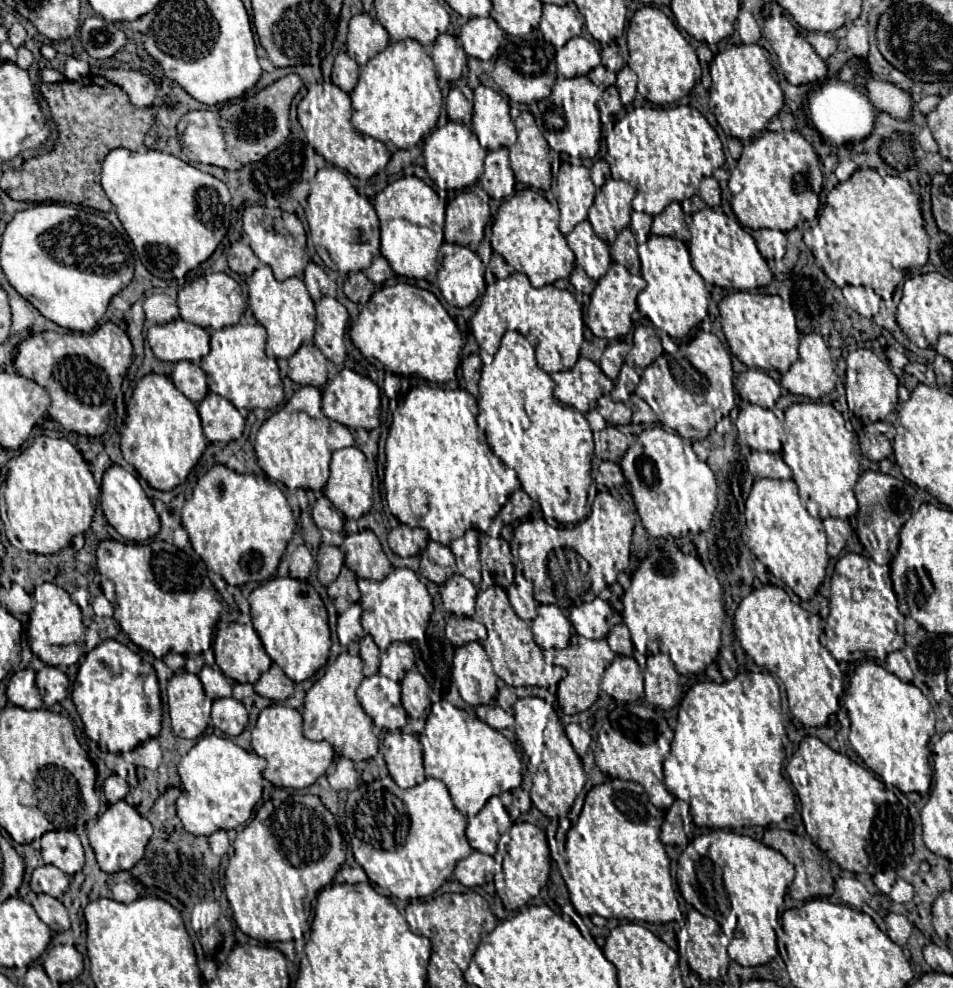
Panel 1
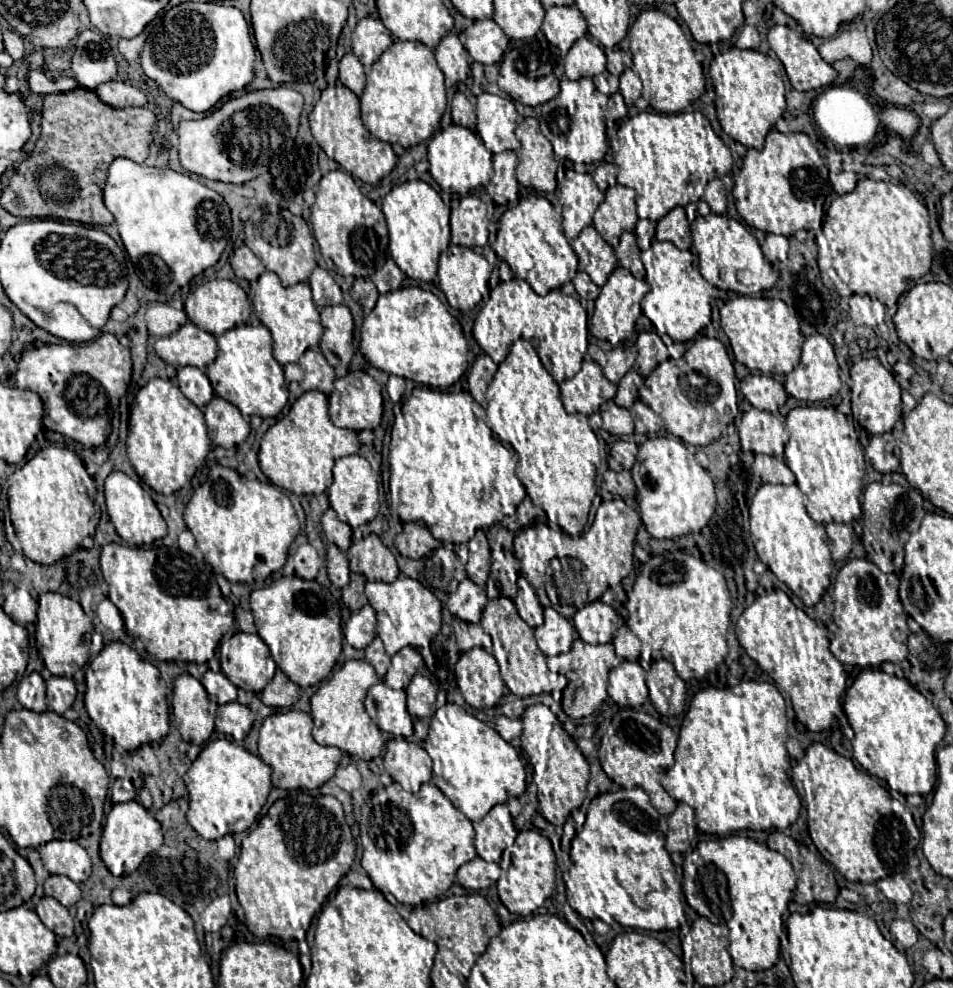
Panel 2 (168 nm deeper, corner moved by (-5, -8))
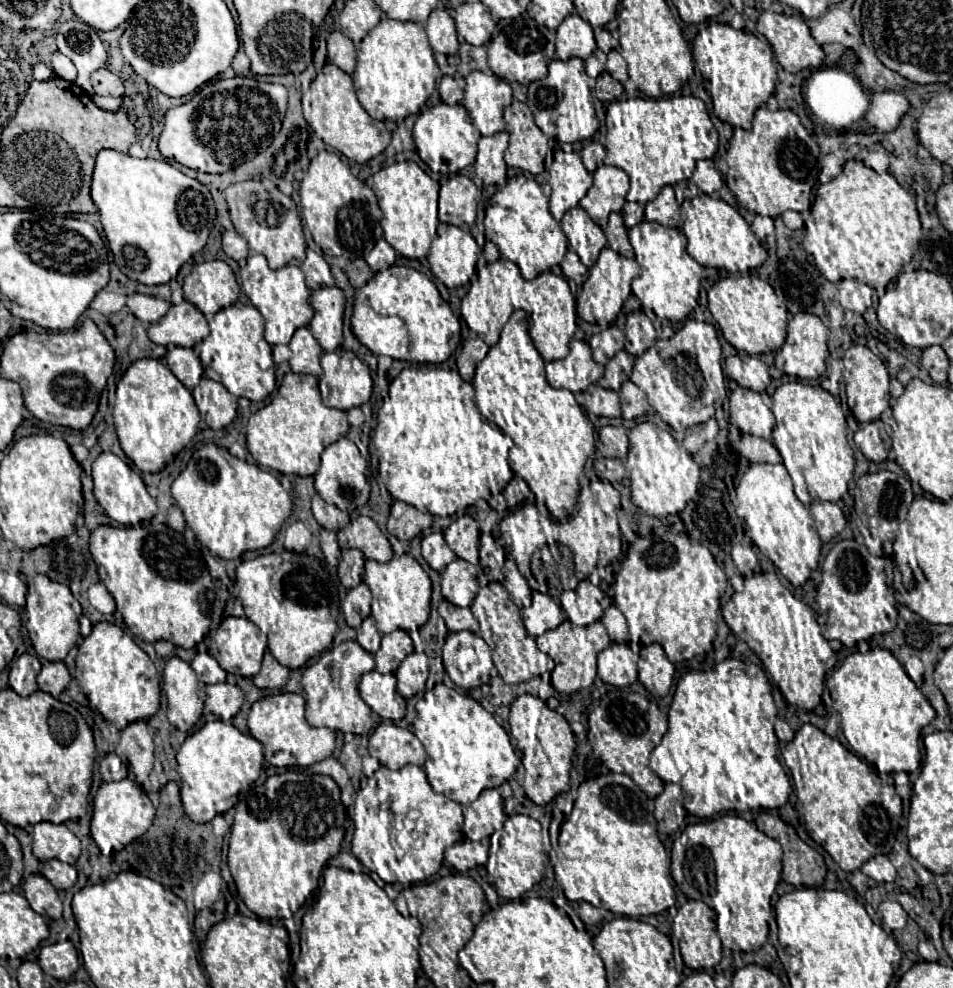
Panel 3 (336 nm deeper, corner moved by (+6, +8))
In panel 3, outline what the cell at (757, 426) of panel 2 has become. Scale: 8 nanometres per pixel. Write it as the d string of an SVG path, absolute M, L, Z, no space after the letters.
M736 388L730 394L730 424L740 428L742 434L770 440L776 420L758 392L752 392L748 388Z

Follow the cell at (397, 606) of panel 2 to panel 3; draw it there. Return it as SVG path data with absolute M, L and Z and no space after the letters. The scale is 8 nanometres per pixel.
M408 554L394 556L388 564L380 564L376 560L366 560L364 582L368 584L374 600L372 600L372 618L376 620L376 628L380 634L388 634L392 630L418 630L430 616L430 592L432 584L422 566Z

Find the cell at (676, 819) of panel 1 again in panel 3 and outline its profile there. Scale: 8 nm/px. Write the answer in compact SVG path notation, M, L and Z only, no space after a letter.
M666 783L664 792L654 800L658 832L672 834L684 828L687 812L683 801L681 787L678 784Z

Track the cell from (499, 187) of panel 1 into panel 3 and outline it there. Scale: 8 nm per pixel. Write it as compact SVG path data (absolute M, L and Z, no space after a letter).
M498 132L488 138L480 138L478 156L474 162L476 176L486 184L502 188L506 184L506 162L504 152L508 148L508 132Z

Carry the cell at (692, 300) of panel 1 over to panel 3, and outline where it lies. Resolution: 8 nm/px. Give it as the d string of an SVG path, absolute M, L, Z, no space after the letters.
M640 222L628 232L636 262L642 272L632 280L632 294L642 302L644 310L652 310L660 320L682 322L698 304L702 266L686 252L686 236L676 228L666 228L658 222Z

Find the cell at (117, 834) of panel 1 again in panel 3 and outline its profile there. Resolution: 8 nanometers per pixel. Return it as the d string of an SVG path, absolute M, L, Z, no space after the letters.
M120 780L120 782L108 782L102 784L94 796L94 812L92 812L92 838L102 850L102 854L114 854L120 852L124 846L128 846L138 836L146 834L152 826L156 808L150 802L150 798L142 792L142 788L132 780Z

